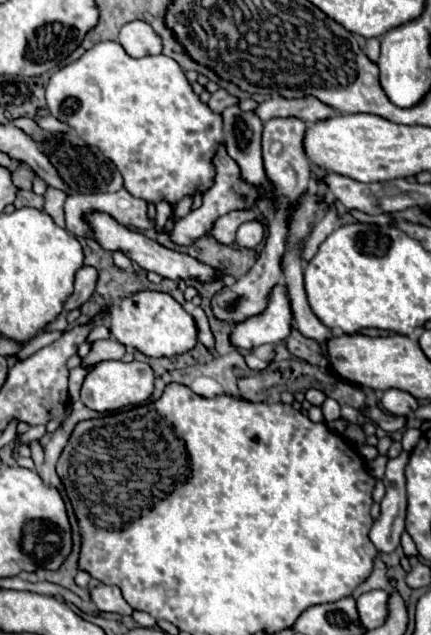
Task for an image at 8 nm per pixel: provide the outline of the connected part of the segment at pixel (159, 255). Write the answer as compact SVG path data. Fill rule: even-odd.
M88 212L88 214L84 216L84 222L90 226L90 232L92 232L94 240L96 240L104 250L110 250L110 252L120 250L120 252L124 252L132 262L136 262L140 268L152 270L152 272L160 274L162 278L182 278L182 280L186 280L186 278L198 278L200 282L212 282L212 280L216 280L216 278L220 276L218 270L214 270L214 268L198 262L196 258L192 258L192 256L188 256L188 254L180 254L180 252L176 252L176 250L164 248L164 246L160 246L158 242L142 236L140 232L128 230L126 226L118 224L112 216L108 216L108 214L104 214L104 212Z

